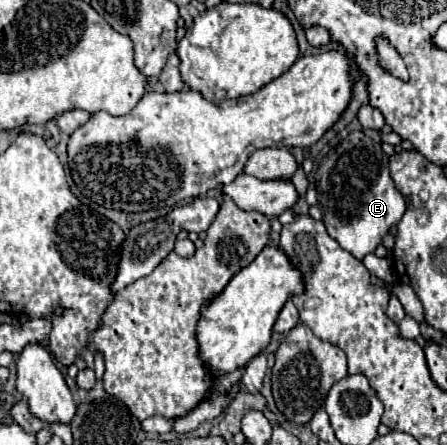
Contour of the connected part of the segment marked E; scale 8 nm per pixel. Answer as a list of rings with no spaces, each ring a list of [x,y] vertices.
[[[354,131],[336,149],[332,149],[320,165],[318,207],[326,217],[326,229],[342,249],[356,259],[364,259],[382,243],[382,237],[392,229],[406,211],[406,199],[398,193],[390,177],[388,155],[382,151],[380,133]]]

